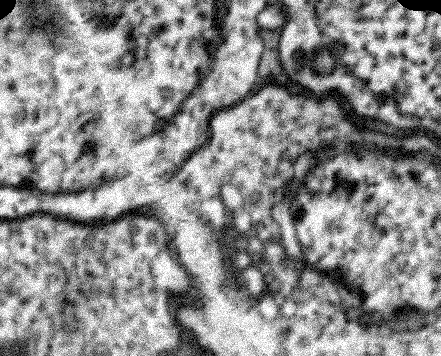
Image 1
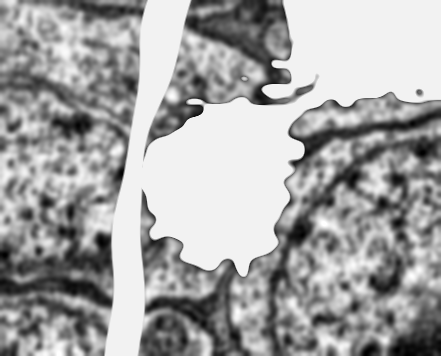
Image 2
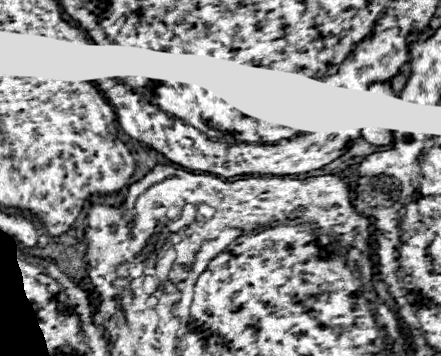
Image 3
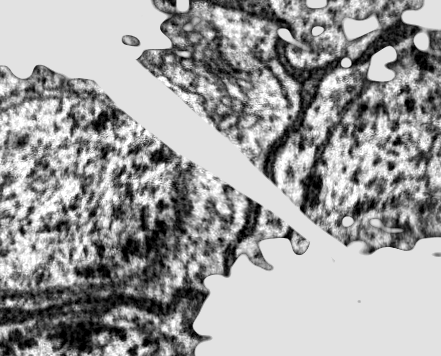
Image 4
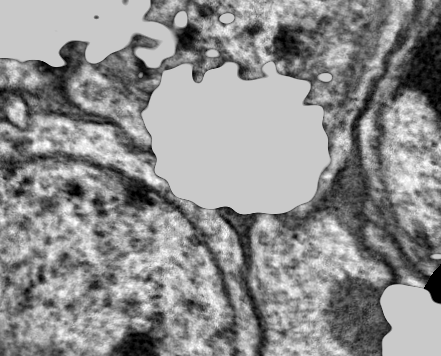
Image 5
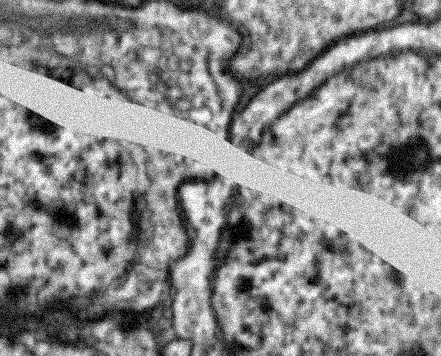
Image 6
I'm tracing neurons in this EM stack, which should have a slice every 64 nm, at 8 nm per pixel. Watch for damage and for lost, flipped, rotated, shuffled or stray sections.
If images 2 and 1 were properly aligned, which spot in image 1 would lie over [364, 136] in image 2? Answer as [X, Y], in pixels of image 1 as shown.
[86, 212]

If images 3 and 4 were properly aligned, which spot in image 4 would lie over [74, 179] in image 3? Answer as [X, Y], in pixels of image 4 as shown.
[297, 16]

